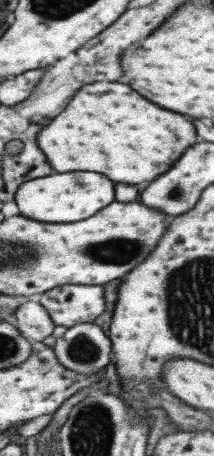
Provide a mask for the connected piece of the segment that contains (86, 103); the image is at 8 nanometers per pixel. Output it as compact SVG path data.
M92 82L76 90L76 94L68 100L64 110L38 132L35 140L36 146L44 152L54 172L88 170L100 172L114 182L138 184L150 182L152 178L168 170L172 162L184 152L184 148L196 143L196 136L194 126L184 116L154 106L152 102L138 96L130 86L118 82Z

